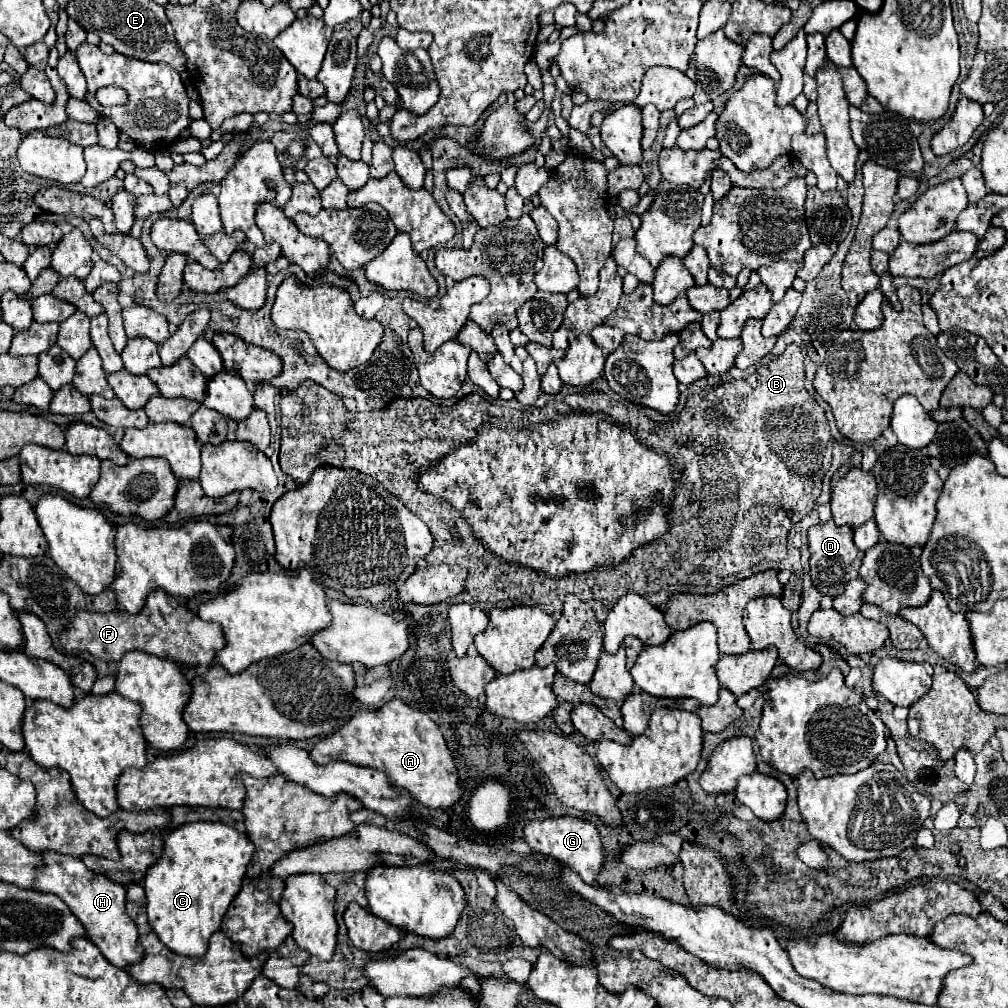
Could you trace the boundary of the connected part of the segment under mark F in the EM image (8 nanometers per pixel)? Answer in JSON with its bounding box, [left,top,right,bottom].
[60,590,226,666]

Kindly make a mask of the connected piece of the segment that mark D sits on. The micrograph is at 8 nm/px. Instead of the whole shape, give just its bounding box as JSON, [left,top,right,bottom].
[808,520,864,598]

